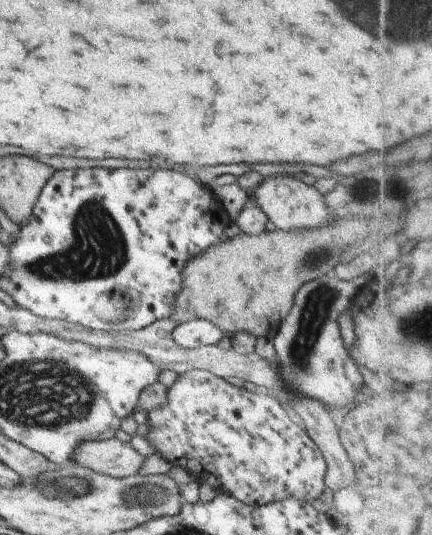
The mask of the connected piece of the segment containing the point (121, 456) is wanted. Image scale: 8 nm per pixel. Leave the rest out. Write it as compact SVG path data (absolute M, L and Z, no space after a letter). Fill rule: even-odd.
M112 438L81 443L72 451L71 461L111 478L125 478L136 475L144 459L129 443Z

